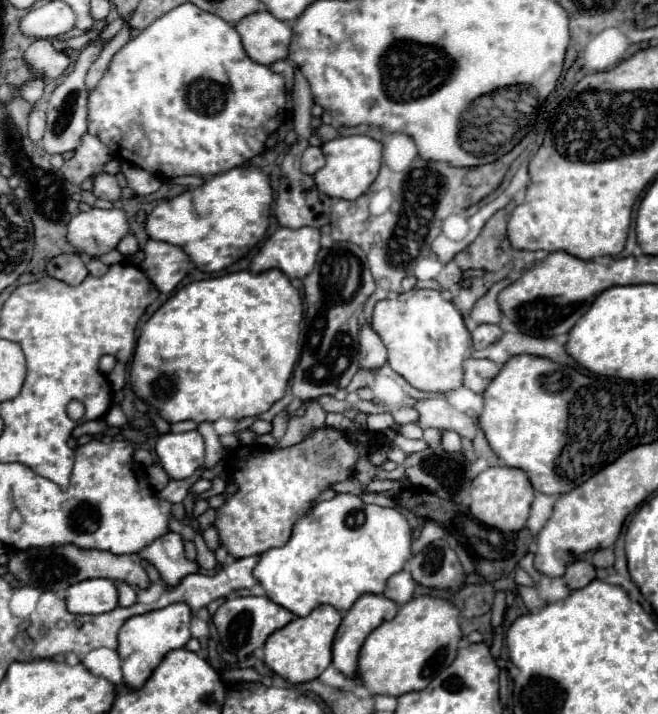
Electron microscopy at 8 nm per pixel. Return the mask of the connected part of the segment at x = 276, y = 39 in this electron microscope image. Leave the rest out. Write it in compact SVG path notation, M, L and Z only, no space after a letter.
M267 11L243 17L235 23L235 29L241 35L247 55L261 65L271 65L289 53L291 27Z

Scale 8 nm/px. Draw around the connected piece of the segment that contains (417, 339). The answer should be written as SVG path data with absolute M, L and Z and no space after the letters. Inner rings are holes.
M435 289L393 293L375 305L373 329L389 353L389 365L421 391L447 393L463 383L463 361L469 355L469 331L455 305Z

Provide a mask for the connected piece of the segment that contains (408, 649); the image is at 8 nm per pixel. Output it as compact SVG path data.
M433 595L413 597L391 621L381 623L365 639L359 653L359 679L373 695L399 697L425 689L433 677L451 665L461 637L459 609L451 601Z

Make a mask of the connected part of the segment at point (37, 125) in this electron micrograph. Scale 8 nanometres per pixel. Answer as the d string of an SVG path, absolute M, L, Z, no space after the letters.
M33 109L29 115L29 137L33 141L39 141L45 133L45 111Z

